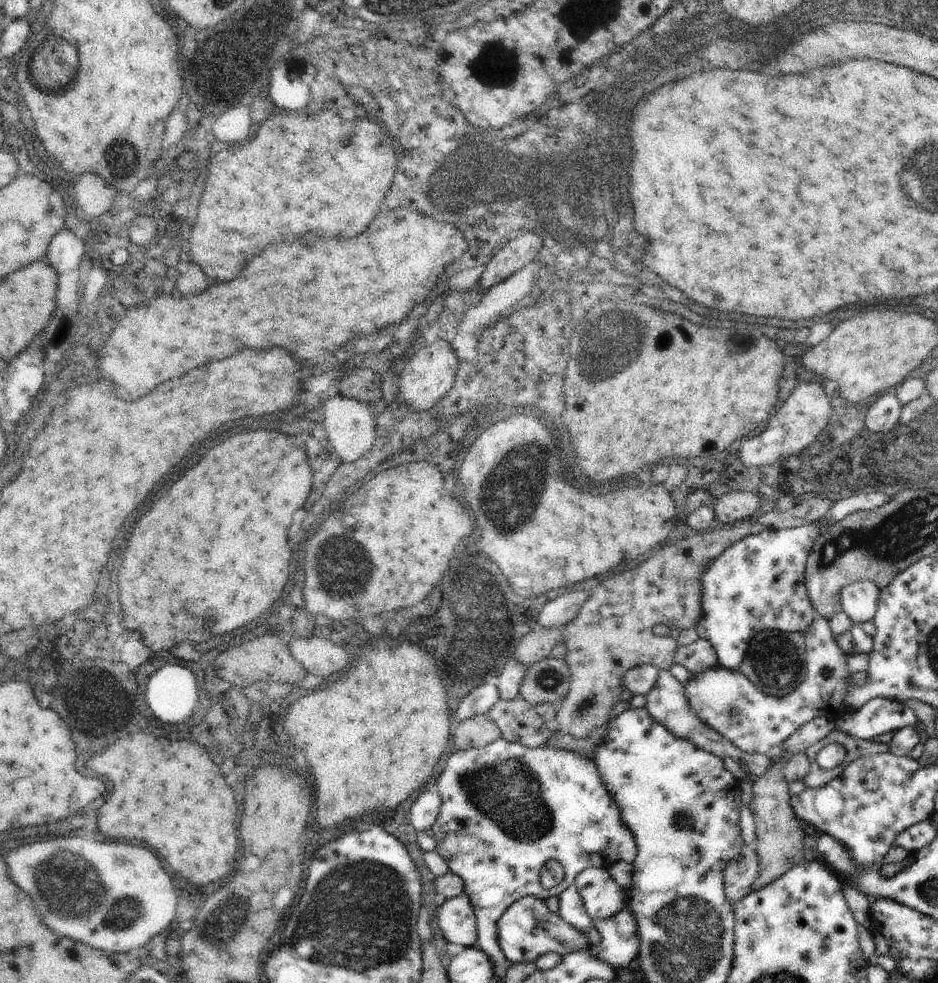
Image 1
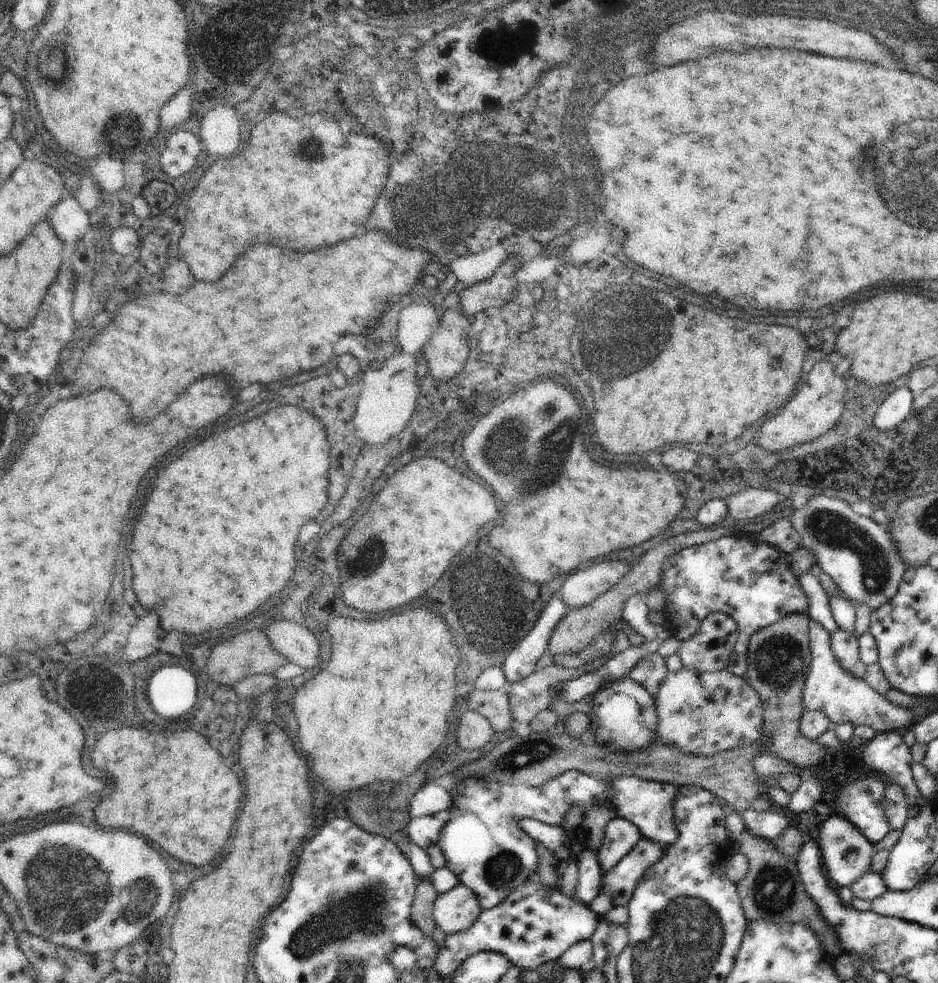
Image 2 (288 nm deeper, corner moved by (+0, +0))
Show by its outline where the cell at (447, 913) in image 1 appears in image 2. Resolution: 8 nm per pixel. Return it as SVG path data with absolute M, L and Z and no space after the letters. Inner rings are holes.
M457 884L453 890L437 896L433 904L433 922L445 936L469 930L479 914L477 896L465 884Z

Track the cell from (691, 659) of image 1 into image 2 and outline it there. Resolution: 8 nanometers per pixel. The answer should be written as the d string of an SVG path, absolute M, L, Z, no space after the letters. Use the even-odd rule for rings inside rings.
M709 614L701 622L697 634L681 642L677 656L683 668L705 672L721 672L729 664L729 656L737 644L737 622L727 614Z

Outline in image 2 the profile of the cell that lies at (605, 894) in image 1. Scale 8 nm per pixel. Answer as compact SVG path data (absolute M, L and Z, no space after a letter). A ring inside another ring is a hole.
M641 838L639 844L635 844L633 850L617 862L617 866L601 874L599 894L605 894L607 898L611 898L613 908L627 906L639 878L653 864L659 862L659 858L663 856L663 850L665 846L657 846L655 842L647 842L645 838Z

